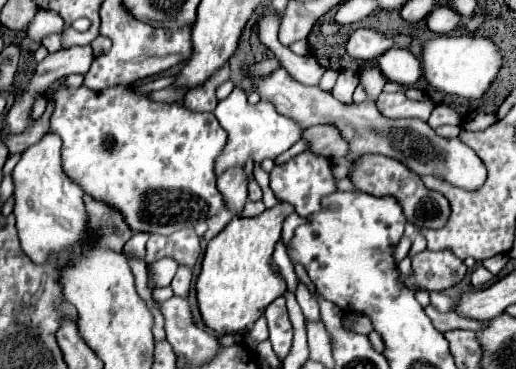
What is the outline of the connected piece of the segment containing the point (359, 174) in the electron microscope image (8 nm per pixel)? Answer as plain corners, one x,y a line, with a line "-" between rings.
362,156
352,174
350,174
354,186
360,192
368,192
372,196
392,196
398,200
398,204
402,206
402,212
406,216
408,222
412,222
416,228
426,228
426,230
440,230
440,226
446,226
448,218
450,218
450,204
448,200
438,194
436,190
430,190
424,186
424,182
420,180
418,174
414,174
408,166
402,166
398,160
386,158
386,156

